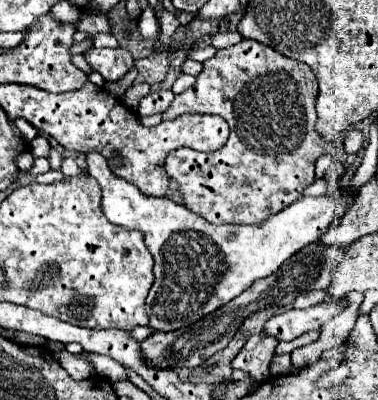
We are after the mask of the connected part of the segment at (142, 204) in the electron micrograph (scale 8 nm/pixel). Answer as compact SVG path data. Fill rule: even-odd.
M98 152L86 154L88 174L102 188L102 210L112 224L144 232L146 246L154 256L154 284L146 298L148 326L154 332L188 328L252 286L254 280L274 274L292 254L316 242L330 224L348 210L352 194L300 198L262 226L210 224L170 198L142 194L134 184L114 176Z

